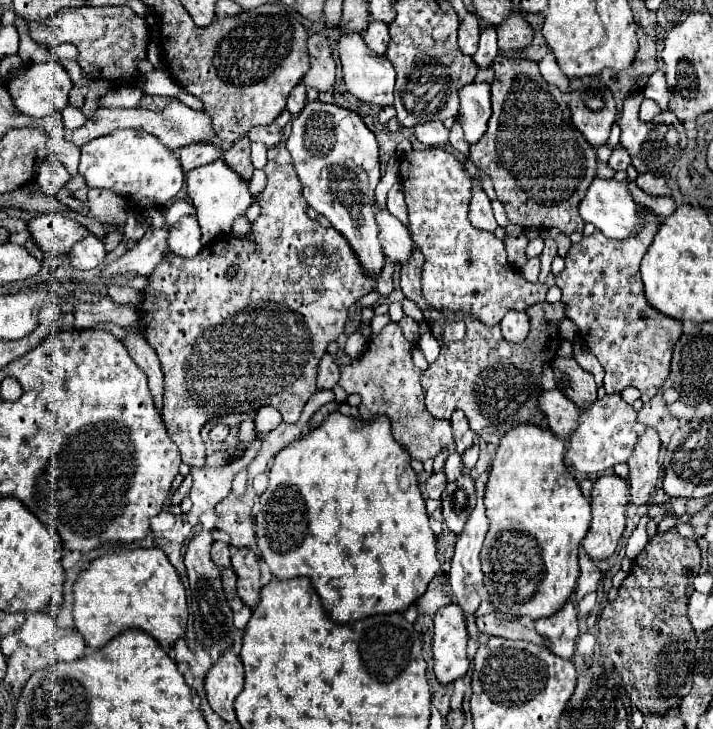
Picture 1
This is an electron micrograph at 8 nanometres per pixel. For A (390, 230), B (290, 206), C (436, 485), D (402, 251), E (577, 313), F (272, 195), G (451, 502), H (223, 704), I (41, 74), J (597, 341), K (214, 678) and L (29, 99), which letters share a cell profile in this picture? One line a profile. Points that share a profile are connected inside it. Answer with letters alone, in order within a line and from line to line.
A D
B F
C
E J
G
H K
I L

